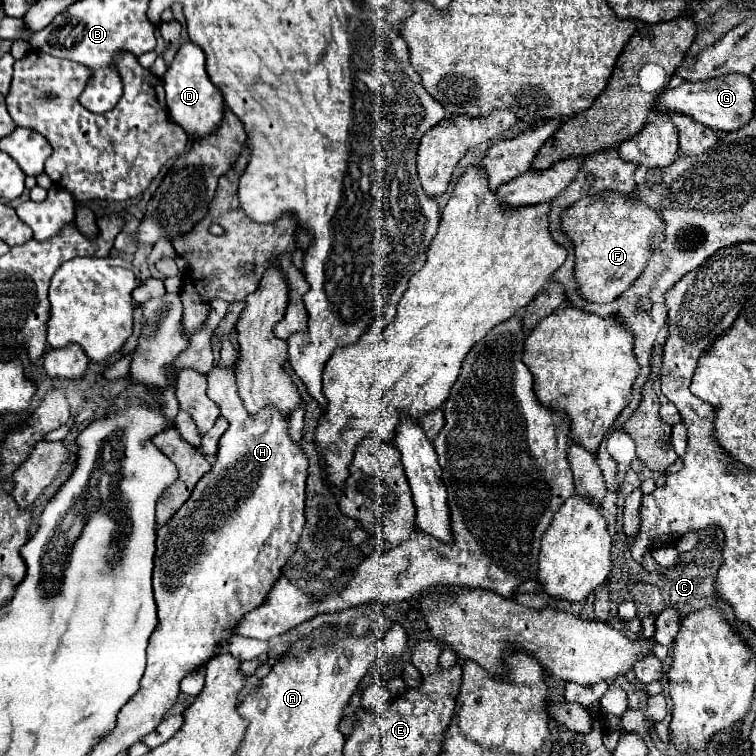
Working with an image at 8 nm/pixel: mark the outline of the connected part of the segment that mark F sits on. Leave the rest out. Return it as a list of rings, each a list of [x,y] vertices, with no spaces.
[[[614,191],[586,195],[570,205],[562,213],[560,229],[574,243],[578,293],[592,303],[610,303],[620,297],[644,269],[656,245],[664,239],[664,223],[654,209],[638,205],[630,197],[622,197]]]

